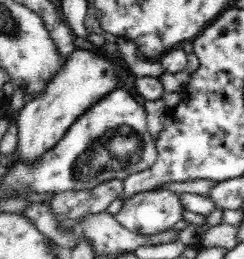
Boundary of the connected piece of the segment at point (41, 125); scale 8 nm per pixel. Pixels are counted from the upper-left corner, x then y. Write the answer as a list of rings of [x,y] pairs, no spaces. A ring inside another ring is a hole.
[[[76,49],[68,57],[65,67],[51,80],[49,87],[35,99],[27,101],[17,118],[18,161],[22,165],[33,167],[58,141],[74,121],[82,116],[94,102],[98,102],[108,92],[116,90],[119,82],[112,60],[100,51]]]

